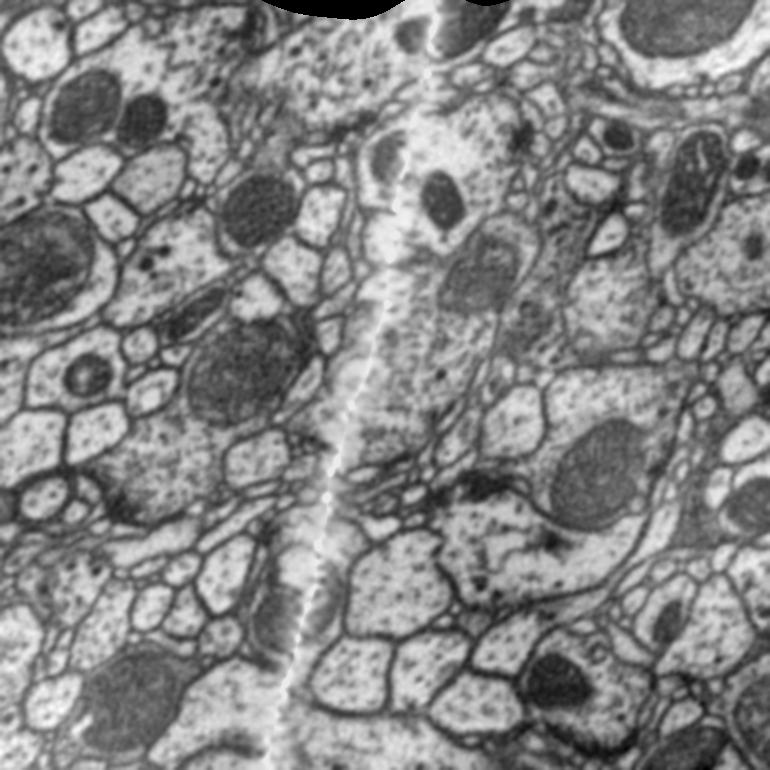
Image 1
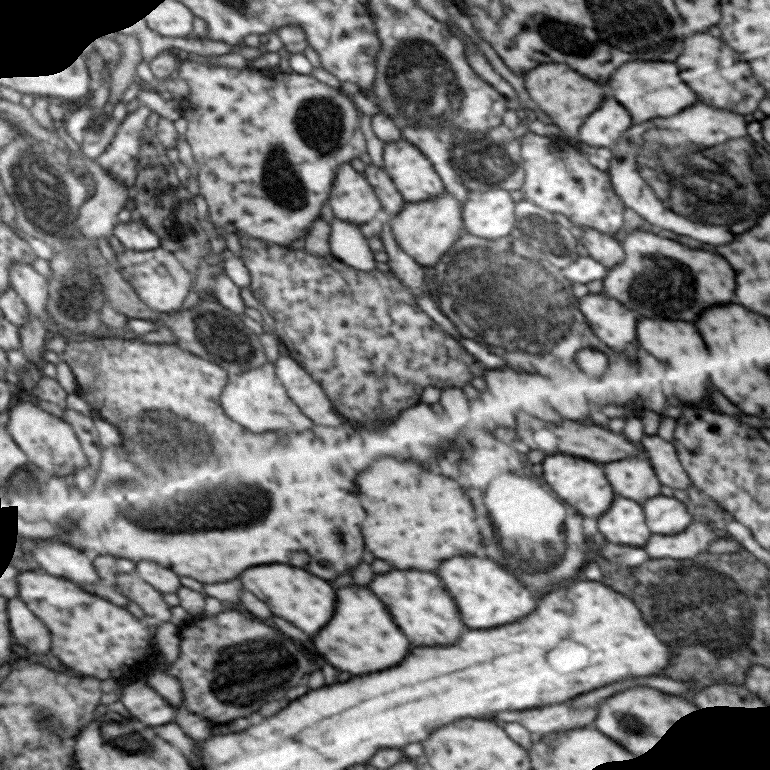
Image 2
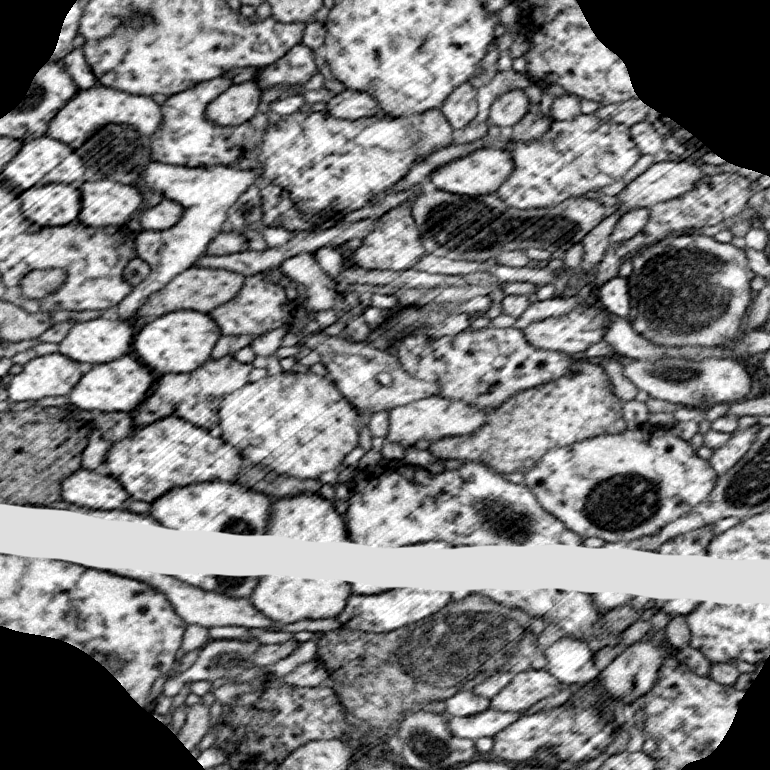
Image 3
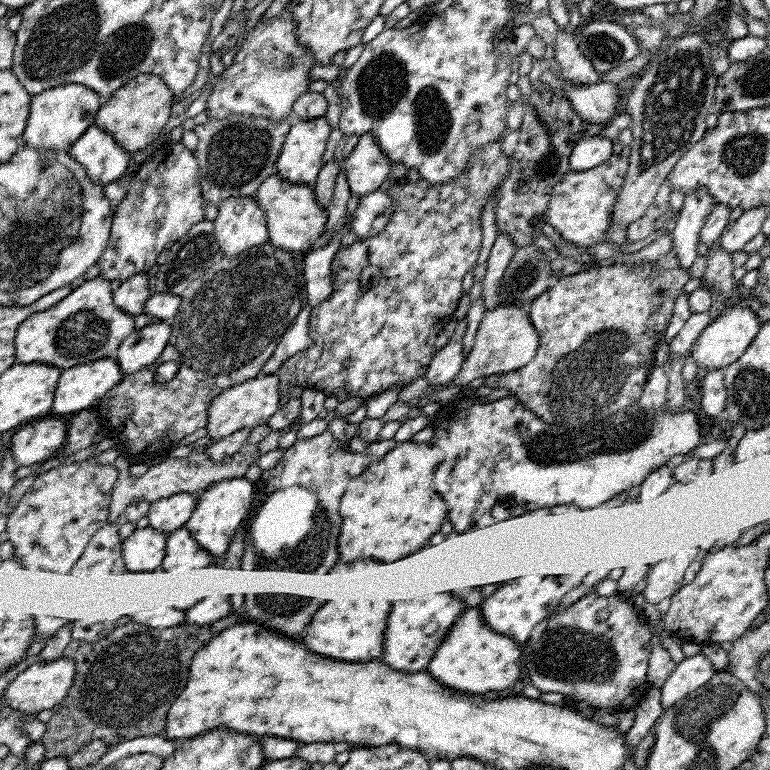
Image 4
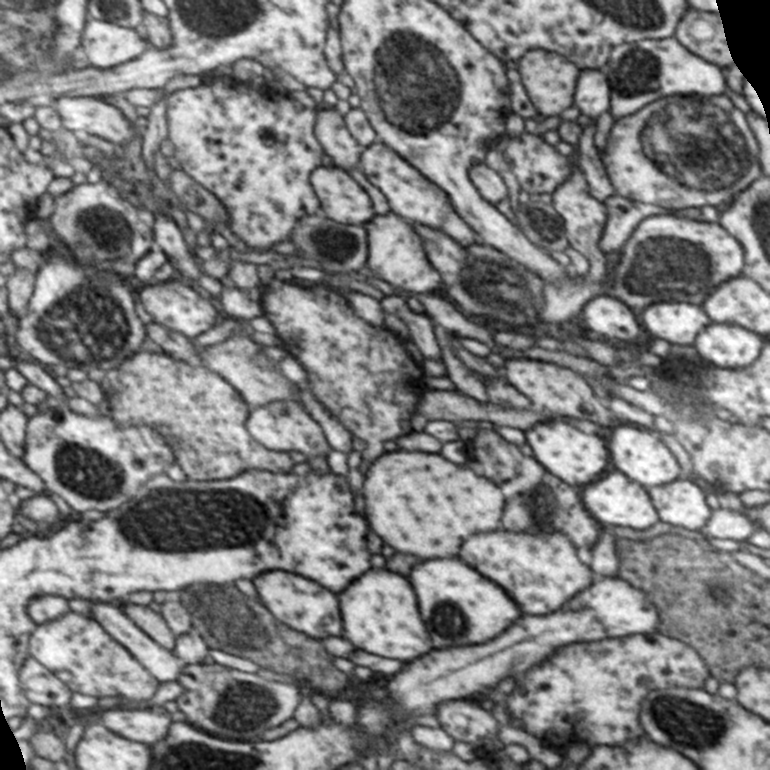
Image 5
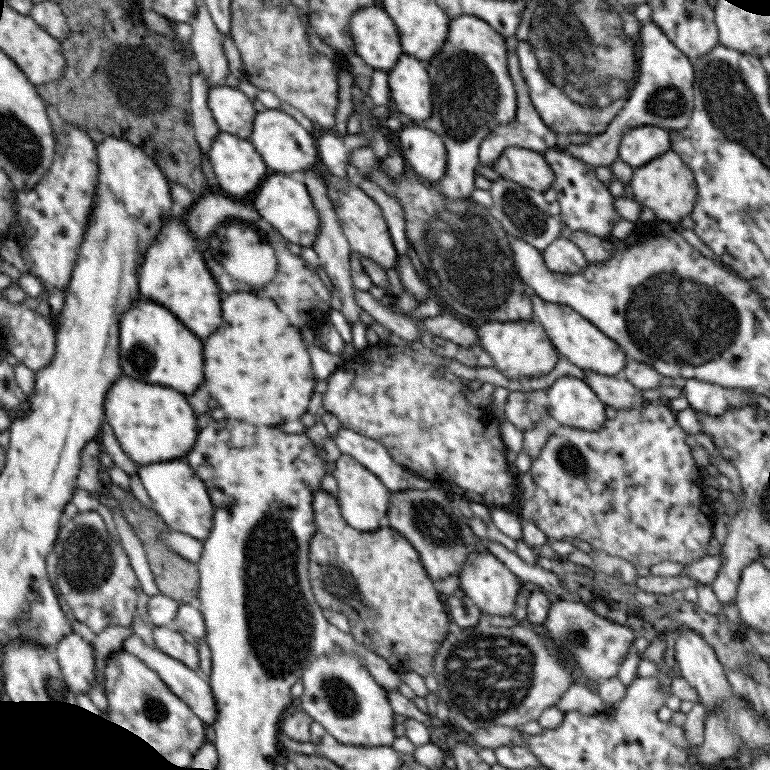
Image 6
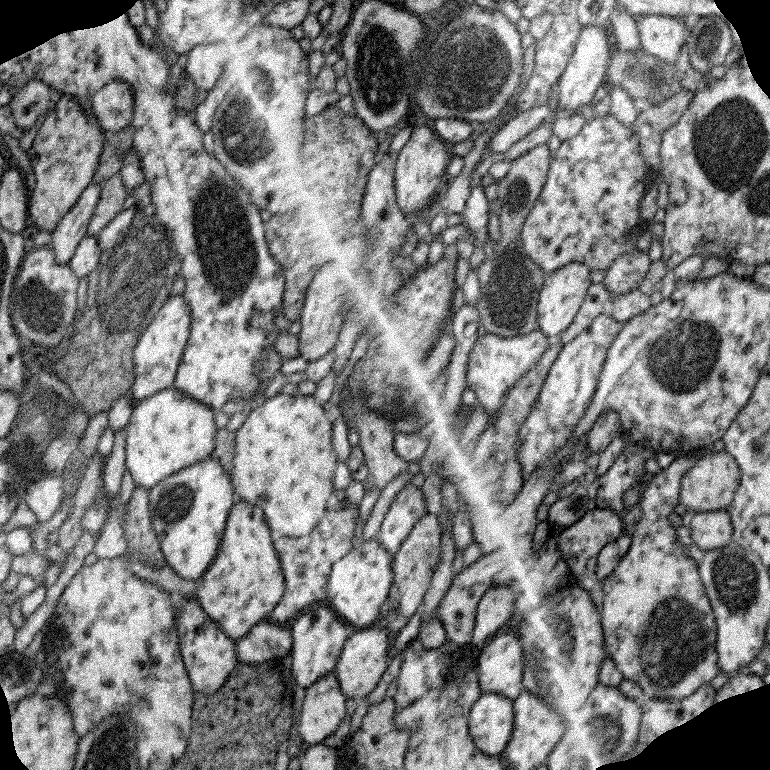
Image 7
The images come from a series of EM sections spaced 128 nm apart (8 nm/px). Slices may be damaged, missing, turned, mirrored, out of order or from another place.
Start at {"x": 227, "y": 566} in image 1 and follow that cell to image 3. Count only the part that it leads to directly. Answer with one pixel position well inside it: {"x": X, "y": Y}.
{"x": 181, "y": 341}

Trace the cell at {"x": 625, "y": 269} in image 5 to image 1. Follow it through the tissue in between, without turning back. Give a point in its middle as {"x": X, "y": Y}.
{"x": 89, "y": 370}

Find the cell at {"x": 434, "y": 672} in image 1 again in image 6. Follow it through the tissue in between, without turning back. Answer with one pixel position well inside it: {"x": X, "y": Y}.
{"x": 153, "y": 347}

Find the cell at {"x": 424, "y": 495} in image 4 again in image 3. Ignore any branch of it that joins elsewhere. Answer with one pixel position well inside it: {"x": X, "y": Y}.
{"x": 304, "y": 427}

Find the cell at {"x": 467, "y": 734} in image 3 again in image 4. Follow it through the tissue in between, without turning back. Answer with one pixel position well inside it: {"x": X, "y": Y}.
{"x": 755, "y": 445}

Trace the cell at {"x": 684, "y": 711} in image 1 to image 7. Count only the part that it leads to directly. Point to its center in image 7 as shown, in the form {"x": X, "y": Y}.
{"x": 11, "y": 208}

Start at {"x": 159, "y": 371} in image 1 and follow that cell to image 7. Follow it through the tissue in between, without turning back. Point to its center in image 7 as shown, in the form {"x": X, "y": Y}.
{"x": 494, "y": 607}

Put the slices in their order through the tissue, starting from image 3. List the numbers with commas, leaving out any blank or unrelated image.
3, 7, 5, 6, 2, 4, 1

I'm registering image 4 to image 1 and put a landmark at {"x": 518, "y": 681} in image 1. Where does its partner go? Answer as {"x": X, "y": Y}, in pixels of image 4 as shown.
{"x": 525, "y": 645}

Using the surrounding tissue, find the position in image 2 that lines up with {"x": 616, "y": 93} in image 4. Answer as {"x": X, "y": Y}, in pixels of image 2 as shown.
{"x": 93, "y": 173}

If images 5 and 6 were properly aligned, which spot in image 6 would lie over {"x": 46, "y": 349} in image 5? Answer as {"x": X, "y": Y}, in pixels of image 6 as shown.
{"x": 463, "y": 716}

